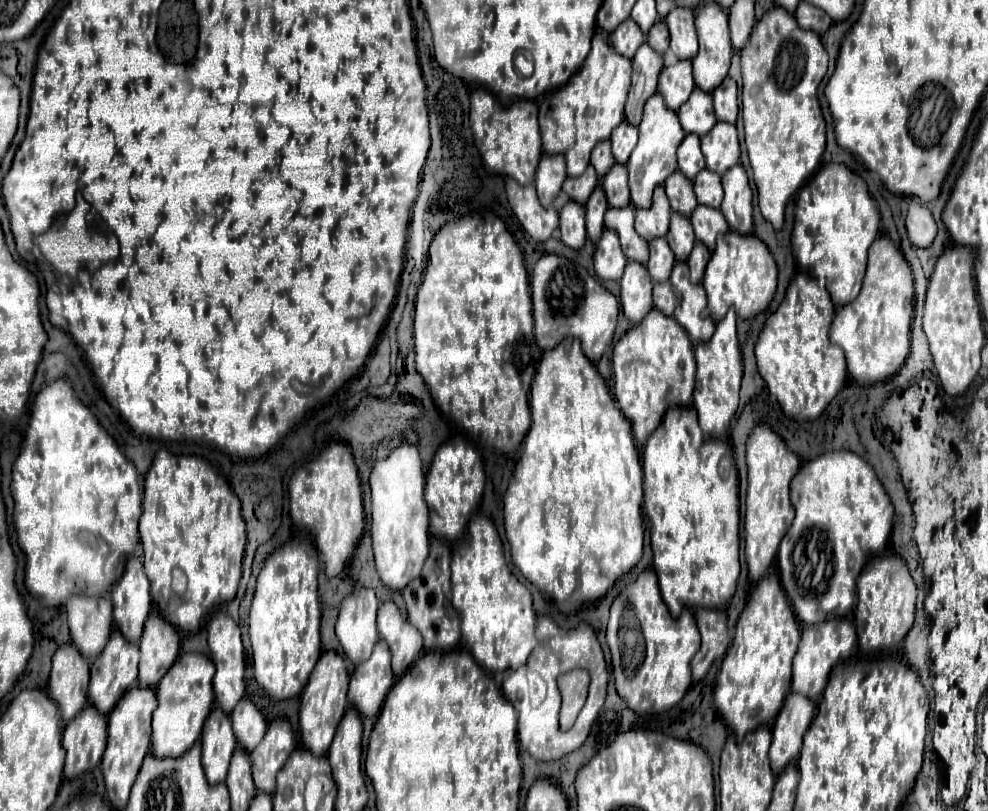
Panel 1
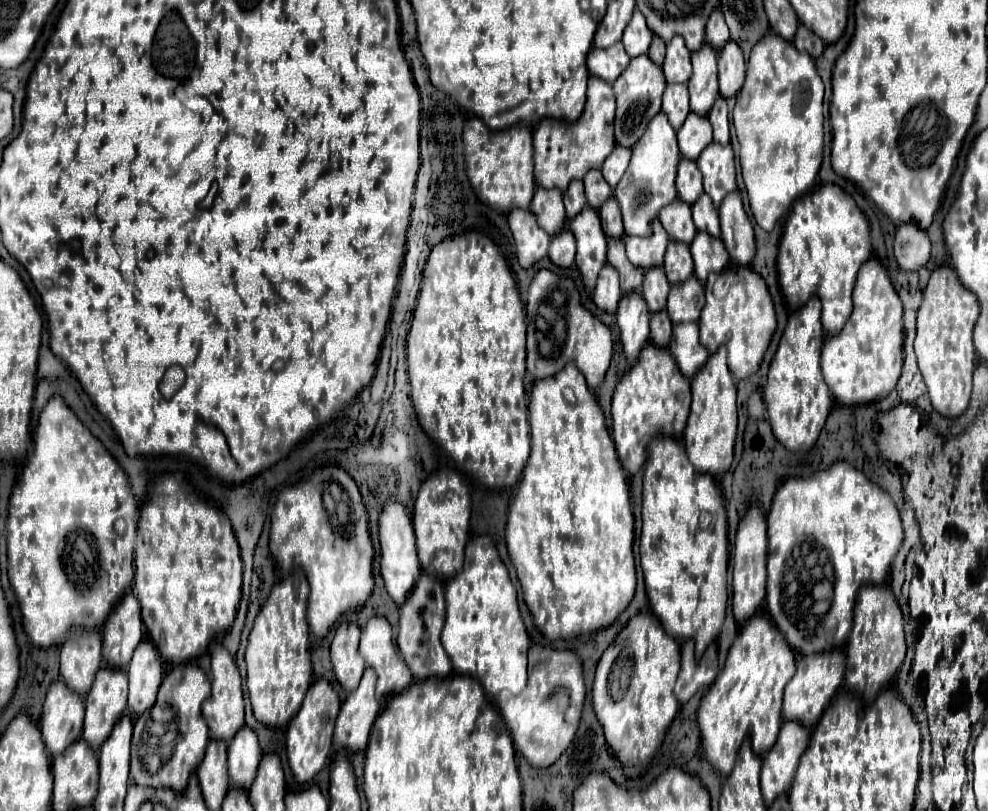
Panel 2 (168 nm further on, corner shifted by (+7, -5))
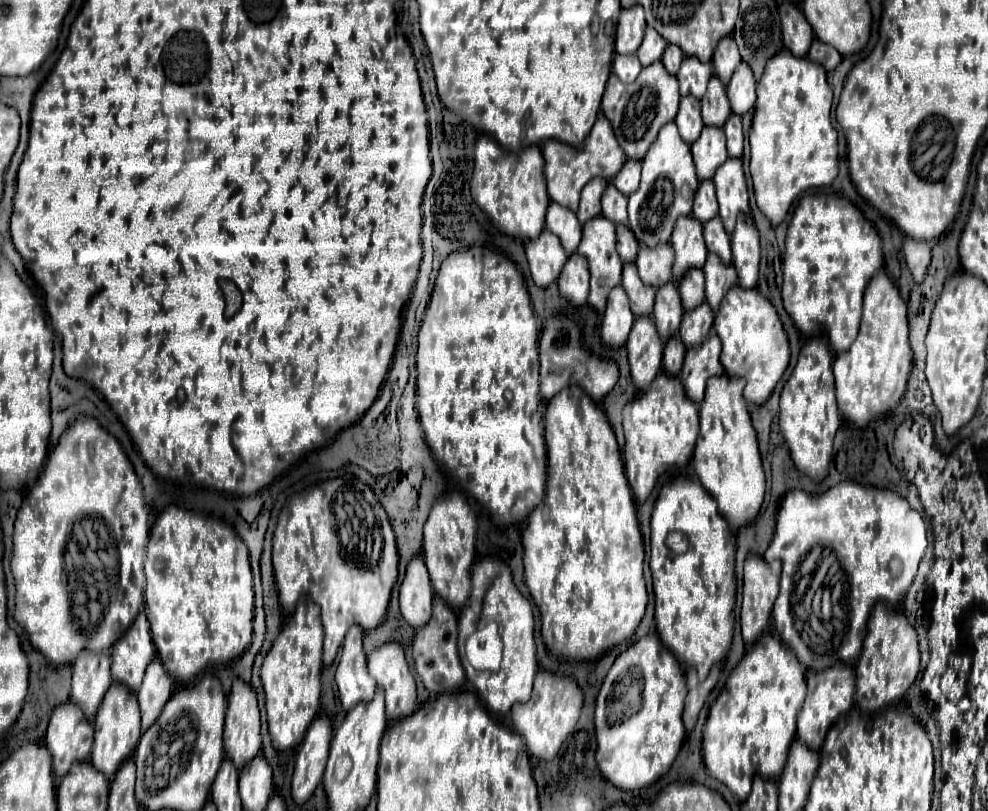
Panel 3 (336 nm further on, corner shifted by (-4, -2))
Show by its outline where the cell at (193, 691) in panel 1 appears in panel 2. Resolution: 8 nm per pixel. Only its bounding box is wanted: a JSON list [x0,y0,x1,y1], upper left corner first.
[131,665,211,793]

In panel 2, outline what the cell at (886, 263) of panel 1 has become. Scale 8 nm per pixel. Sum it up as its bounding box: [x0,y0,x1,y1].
[821,259,903,405]

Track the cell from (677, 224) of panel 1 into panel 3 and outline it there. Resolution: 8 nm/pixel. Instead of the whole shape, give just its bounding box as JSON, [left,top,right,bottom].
[678,268,704,310]

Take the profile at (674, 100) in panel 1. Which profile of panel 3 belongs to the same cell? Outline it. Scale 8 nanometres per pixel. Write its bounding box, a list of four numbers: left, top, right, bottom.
[674,96,704,144]

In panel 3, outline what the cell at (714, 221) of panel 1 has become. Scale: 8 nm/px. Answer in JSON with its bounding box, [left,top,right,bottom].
[702,252,738,312]

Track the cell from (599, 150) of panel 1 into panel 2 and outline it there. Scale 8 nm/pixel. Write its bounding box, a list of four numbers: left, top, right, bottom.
[583,169,613,209]

